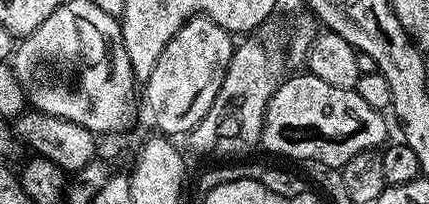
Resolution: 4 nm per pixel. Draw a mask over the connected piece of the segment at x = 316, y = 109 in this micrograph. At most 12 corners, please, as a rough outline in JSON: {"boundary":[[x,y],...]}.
{"boundary":[[308,71],[280,82],[259,144],[340,167],[386,144],[386,114]]}

